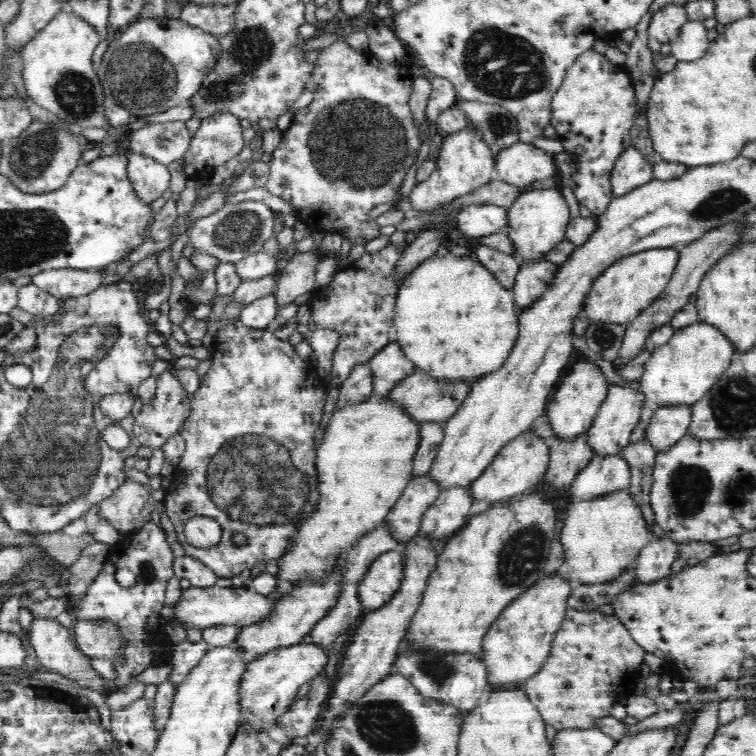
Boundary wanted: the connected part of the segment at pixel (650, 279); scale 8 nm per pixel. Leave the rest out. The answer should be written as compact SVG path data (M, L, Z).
M668 248L646 250L613 262L588 291L583 311L585 322L618 322L625 327L658 298L667 287L679 261L679 252Z

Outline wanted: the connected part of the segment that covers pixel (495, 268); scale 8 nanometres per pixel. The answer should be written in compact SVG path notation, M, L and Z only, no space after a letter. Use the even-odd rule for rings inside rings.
M477 246L473 255L496 277L506 289L513 290L520 262L514 255L498 252L488 246Z

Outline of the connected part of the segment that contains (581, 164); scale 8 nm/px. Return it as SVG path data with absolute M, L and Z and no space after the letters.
M594 49L576 58L552 97L551 123L556 129L554 139L561 142L564 151L577 161L577 172L573 173L570 185L579 204L586 205L592 216L604 214L613 198L610 176L616 159L633 146L630 130L637 116L631 76L612 65L604 53Z

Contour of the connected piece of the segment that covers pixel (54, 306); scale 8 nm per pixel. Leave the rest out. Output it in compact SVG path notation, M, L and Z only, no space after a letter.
M29 283L19 288L17 306L31 314L36 320L56 314L59 309L58 299L35 284Z

